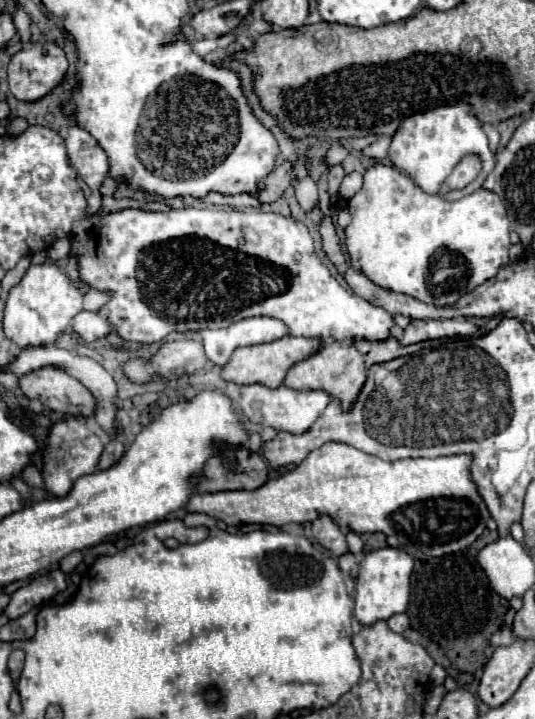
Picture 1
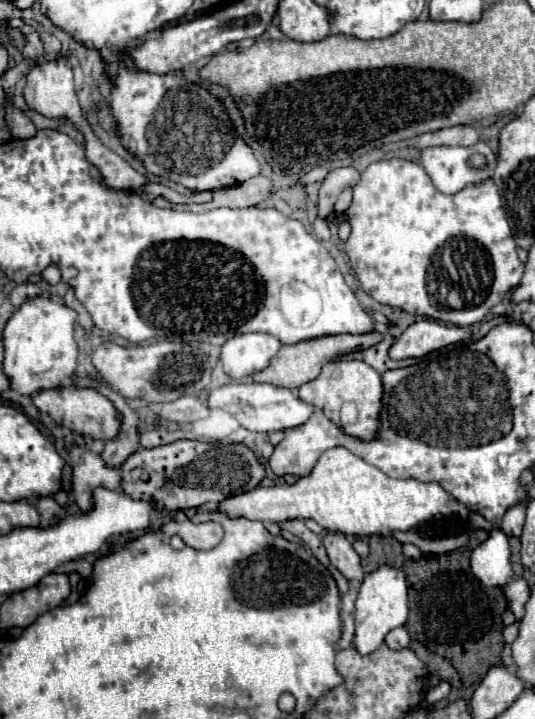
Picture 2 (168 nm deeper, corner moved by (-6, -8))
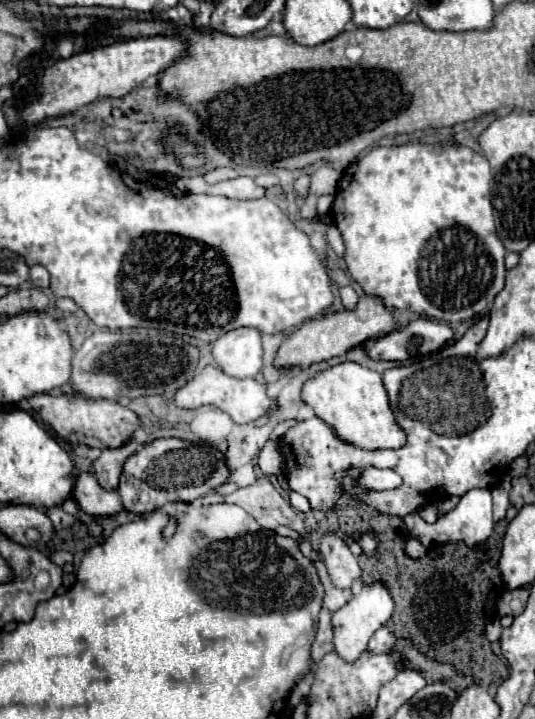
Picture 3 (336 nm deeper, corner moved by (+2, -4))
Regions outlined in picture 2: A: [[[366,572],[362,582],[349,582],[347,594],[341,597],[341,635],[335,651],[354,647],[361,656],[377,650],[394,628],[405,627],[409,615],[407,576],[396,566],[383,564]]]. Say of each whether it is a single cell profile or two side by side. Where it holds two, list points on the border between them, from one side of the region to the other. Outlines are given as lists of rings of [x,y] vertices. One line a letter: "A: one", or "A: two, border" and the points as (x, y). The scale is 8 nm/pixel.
A: two, border (357, 584), (353, 609), (354, 630), (351, 639), (352, 646)

